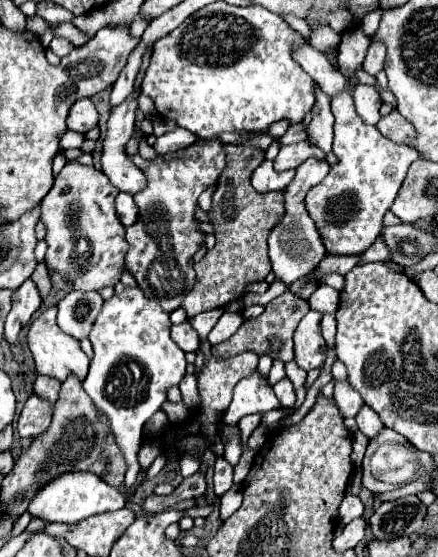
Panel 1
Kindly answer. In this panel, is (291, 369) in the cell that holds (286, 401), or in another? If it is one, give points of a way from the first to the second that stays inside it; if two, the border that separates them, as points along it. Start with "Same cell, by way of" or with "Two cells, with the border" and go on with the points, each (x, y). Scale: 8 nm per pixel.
Two cells, with the border (286, 376), (291, 380), (291, 383), (293, 383), (294, 385), (296, 391), (296, 402), (298, 404)

